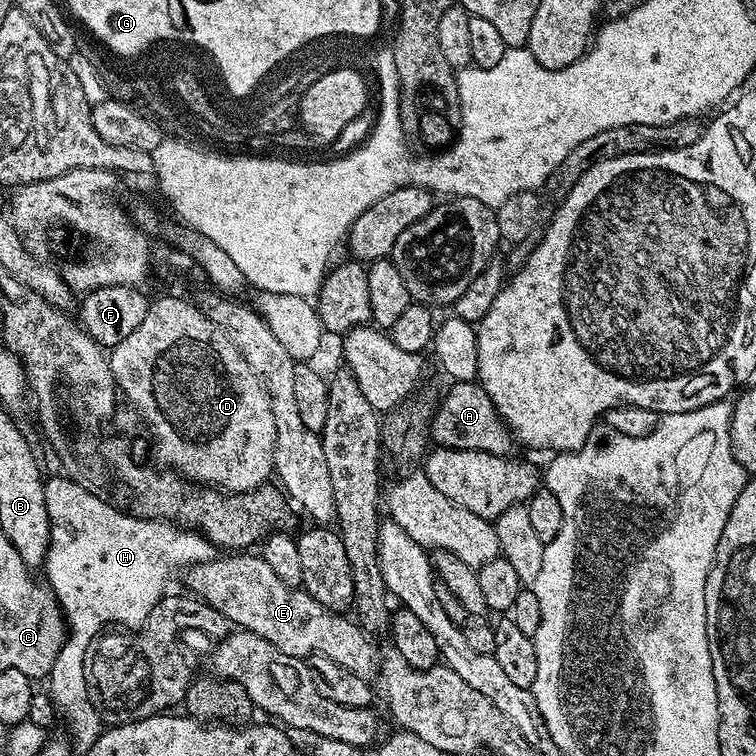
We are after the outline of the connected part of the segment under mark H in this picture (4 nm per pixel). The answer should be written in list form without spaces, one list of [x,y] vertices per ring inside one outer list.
[[[49,475],[44,481],[46,494],[46,514],[50,518],[50,542],[48,556],[42,565],[43,575],[48,586],[52,589],[61,608],[64,609],[66,624],[70,631],[67,633],[62,650],[54,658],[54,666],[46,677],[46,691],[56,705],[59,715],[68,723],[67,735],[70,744],[77,753],[82,754],[92,744],[102,731],[102,717],[92,704],[86,686],[86,646],[90,646],[93,636],[98,630],[107,629],[115,620],[123,627],[133,630],[145,624],[150,618],[150,610],[159,600],[164,599],[168,587],[168,575],[172,568],[168,564],[184,564],[191,566],[207,560],[217,559],[218,549],[199,531],[185,530],[181,525],[167,520],[145,520],[133,516],[131,512],[121,512],[108,501],[90,494],[81,484],[67,475]]]

